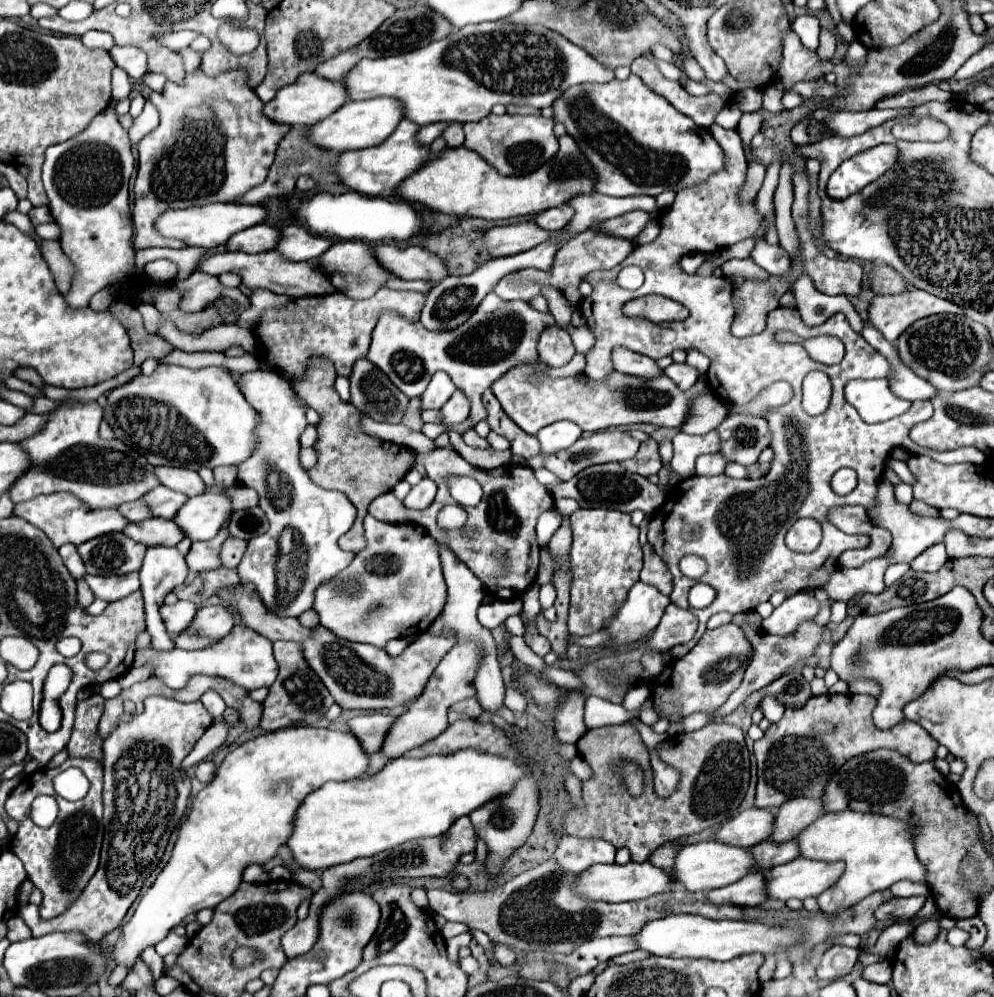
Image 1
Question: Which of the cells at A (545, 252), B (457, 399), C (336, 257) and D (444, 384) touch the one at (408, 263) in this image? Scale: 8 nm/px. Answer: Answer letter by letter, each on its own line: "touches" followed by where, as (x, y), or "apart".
A: touches (442, 278)
B: apart
C: touches (380, 263)
D: apart

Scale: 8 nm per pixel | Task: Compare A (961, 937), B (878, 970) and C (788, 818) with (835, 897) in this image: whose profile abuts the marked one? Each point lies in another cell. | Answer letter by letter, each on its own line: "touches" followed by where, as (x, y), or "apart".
A: apart
B: apart
C: touches (810, 824)

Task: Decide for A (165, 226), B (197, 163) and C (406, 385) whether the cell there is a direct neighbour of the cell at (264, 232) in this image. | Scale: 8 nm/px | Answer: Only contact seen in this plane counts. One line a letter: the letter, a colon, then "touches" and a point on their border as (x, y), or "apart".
A: touches (242, 230)
B: apart
C: apart

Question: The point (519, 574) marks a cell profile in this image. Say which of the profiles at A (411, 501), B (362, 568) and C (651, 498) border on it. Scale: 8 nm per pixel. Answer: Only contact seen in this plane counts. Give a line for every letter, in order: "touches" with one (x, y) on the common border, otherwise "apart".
A: touches (435, 495)
B: touches (425, 530)
C: touches (549, 493)

